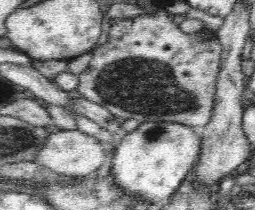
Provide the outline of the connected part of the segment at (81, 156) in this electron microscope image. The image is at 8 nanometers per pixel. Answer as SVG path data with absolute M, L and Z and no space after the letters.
M64 130L52 133L32 162L57 174L76 178L95 175L106 160L109 154L96 138L80 130Z

